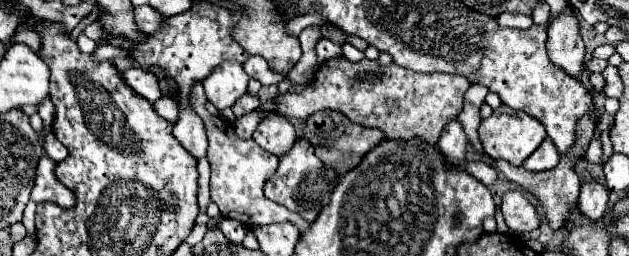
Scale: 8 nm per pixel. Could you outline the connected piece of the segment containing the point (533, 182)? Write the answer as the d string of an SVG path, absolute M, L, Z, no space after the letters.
M494 161L496 167L510 179L514 181L518 187L522 187L524 191L532 193L542 209L544 209L544 215L546 215L546 221L548 225L556 231L556 229L562 229L564 225L564 215L568 213L568 205L576 205L576 199L578 199L578 193L580 193L580 177L576 175L576 169L568 169L564 165L558 165L556 169L548 171L548 173L534 173L534 171L526 171L524 167L514 167L514 165L508 165L506 161Z

